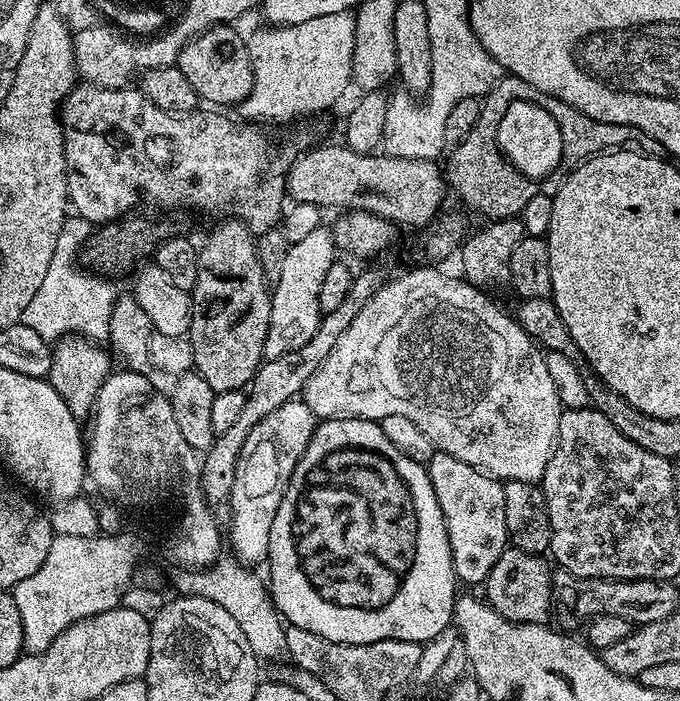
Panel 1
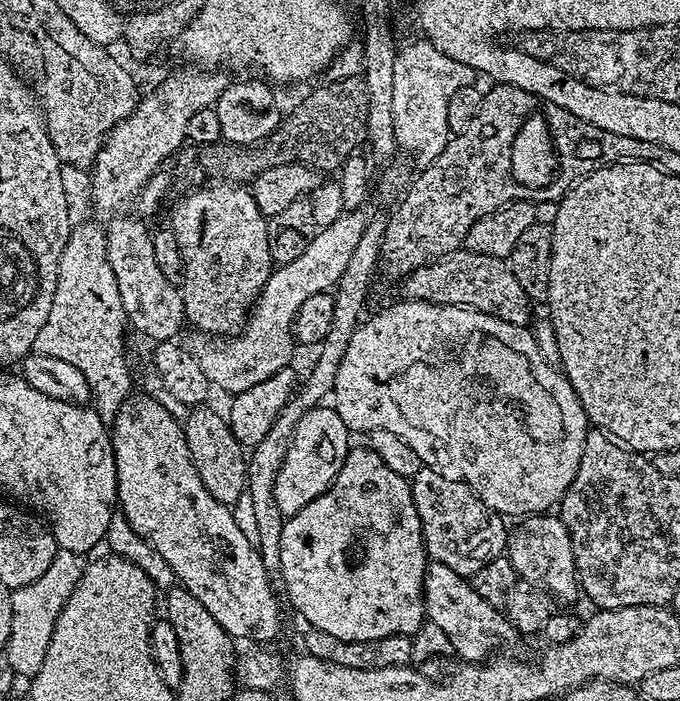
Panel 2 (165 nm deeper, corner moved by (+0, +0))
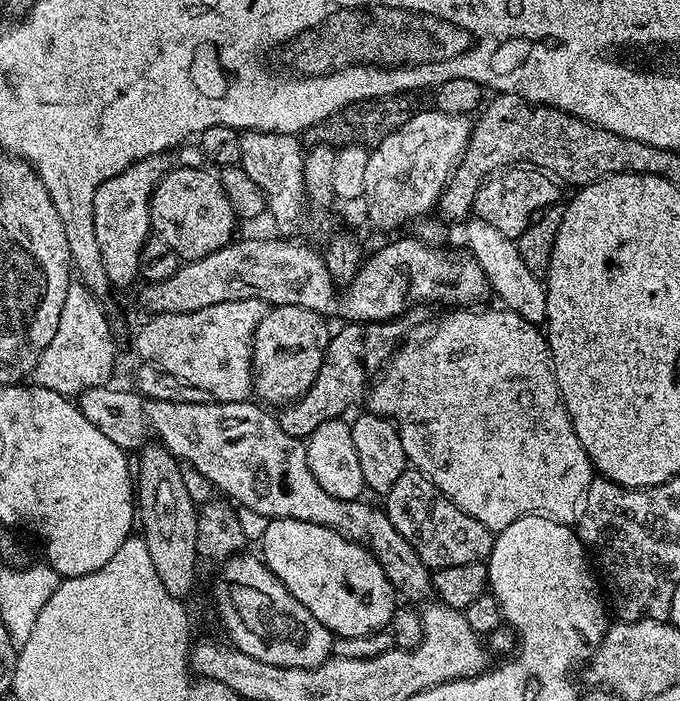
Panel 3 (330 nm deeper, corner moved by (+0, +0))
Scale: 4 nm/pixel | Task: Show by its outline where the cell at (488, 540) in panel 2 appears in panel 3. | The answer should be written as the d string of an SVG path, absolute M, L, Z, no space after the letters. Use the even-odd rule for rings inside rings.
M406 470L394 486L386 494L386 502L382 507L388 513L390 522L410 546L422 558L424 565L430 570L446 566L466 566L470 562L487 561L492 553L494 534L478 518L470 518L454 502L450 502L420 472Z

